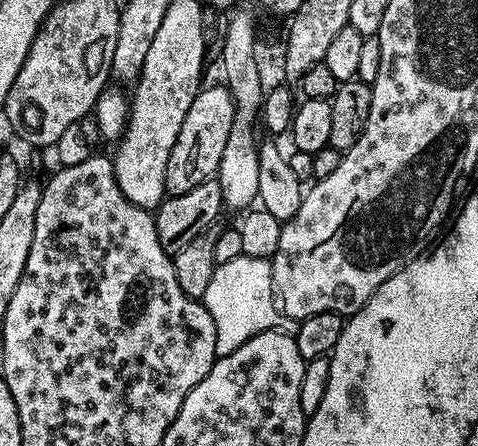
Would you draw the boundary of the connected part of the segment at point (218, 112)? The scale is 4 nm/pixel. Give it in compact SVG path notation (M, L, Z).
M227 86L219 87L201 87L194 102L190 102L190 110L186 110L186 118L182 118L178 142L174 142L174 150L170 150L170 162L166 162L164 190L168 196L186 194L186 190L202 186L202 182L213 179L219 173L222 150L226 150L226 142L230 138L230 128L234 126L236 113L236 103L230 90Z

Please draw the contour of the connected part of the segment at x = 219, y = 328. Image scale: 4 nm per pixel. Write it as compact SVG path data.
M242 255L230 258L225 264L217 264L202 302L206 310L210 310L210 318L214 318L217 357L234 354L234 350L250 342L250 338L281 327L282 312L272 286L271 260Z

